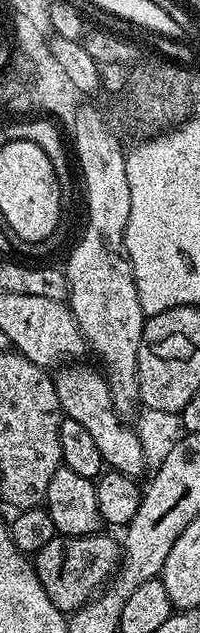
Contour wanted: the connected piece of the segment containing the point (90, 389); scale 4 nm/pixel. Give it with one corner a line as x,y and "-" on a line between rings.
68,367
57,368
54,373
61,414
86,427
86,432
93,437
94,443
98,443
98,451
109,470
133,479
140,479
140,476
143,478
149,466
143,457
142,443
139,442
135,428
117,413
110,399
107,377
97,370
95,373
92,369
64,368

